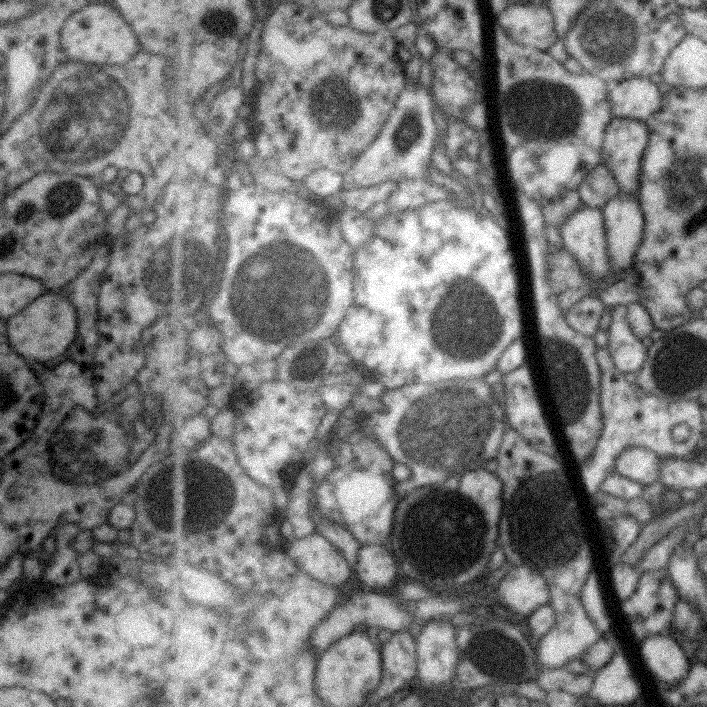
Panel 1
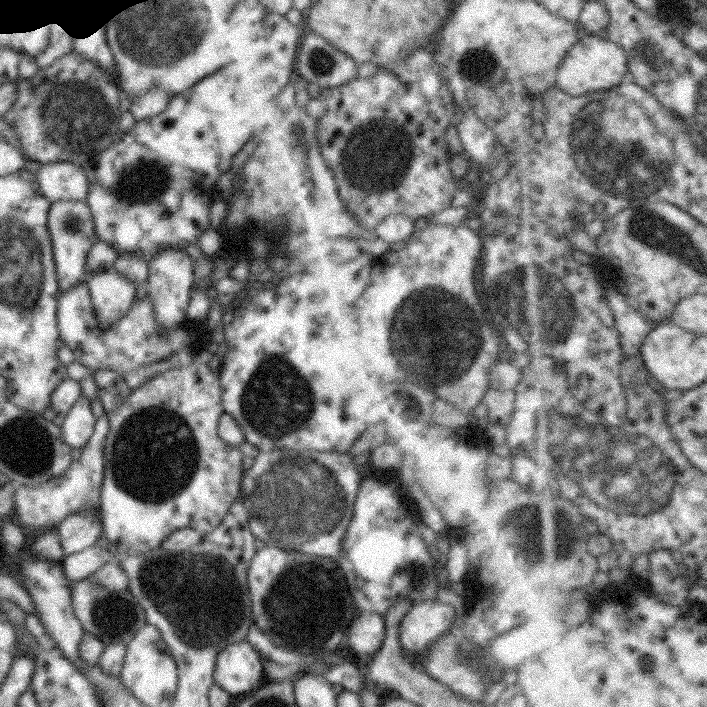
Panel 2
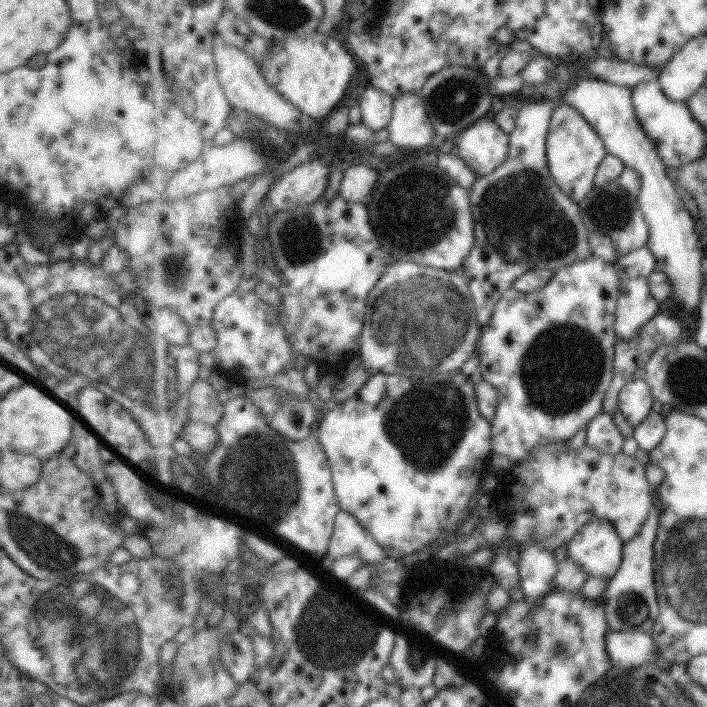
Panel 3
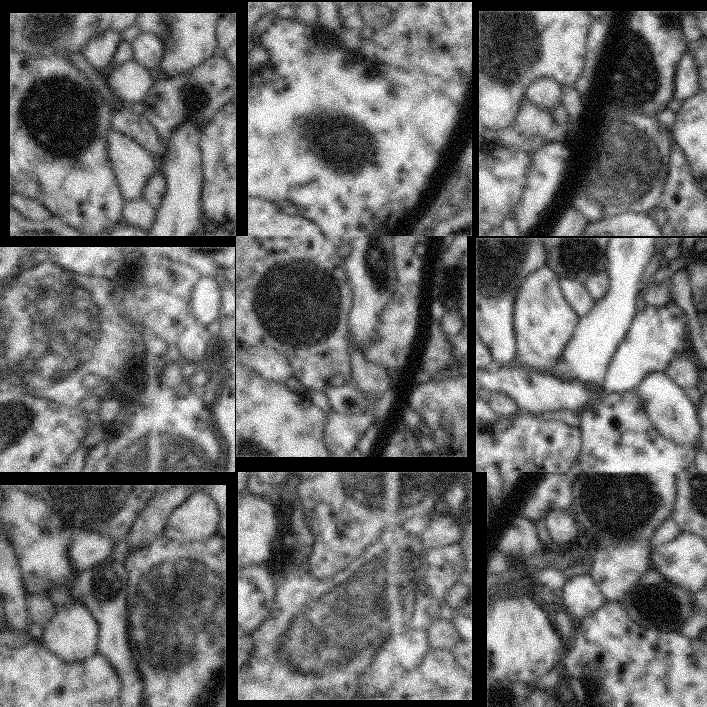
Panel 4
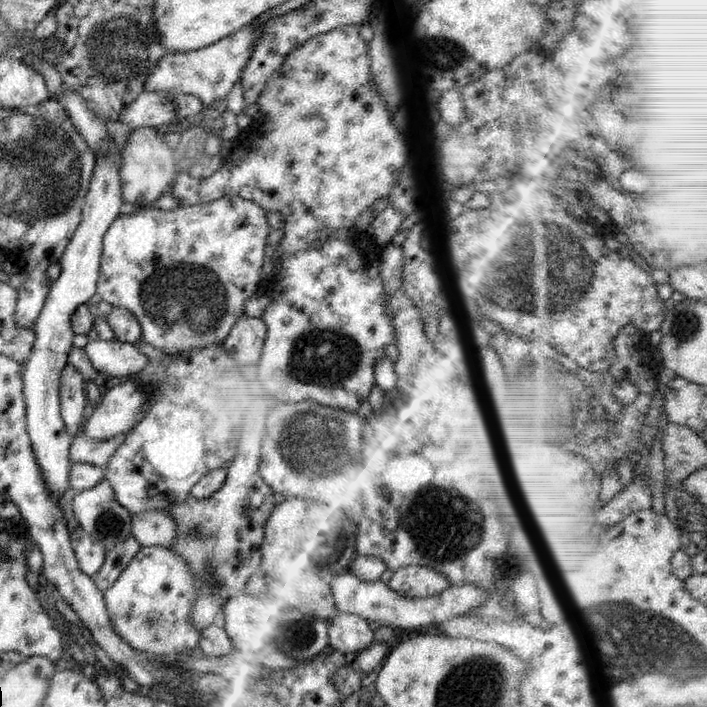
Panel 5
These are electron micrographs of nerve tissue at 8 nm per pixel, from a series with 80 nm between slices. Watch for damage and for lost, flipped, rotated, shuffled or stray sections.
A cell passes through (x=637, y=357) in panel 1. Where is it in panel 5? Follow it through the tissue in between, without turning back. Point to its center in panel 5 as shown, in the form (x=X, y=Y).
(x=115, y=362)

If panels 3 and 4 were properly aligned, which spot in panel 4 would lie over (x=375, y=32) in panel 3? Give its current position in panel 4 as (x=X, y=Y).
(x=586, y=674)

